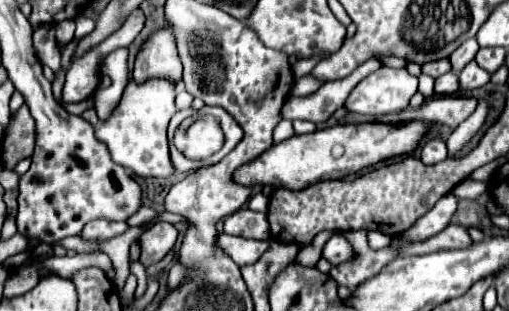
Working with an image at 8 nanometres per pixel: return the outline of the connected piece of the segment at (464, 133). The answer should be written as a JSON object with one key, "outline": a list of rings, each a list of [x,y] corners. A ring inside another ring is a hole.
{"outline":[[[478,103],[476,111],[462,123],[458,125],[452,135],[448,137],[446,145],[448,145],[448,155],[456,157],[456,153],[472,139],[472,135],[482,127],[482,123],[486,121],[486,113],[488,113],[488,105],[486,103]]]}

